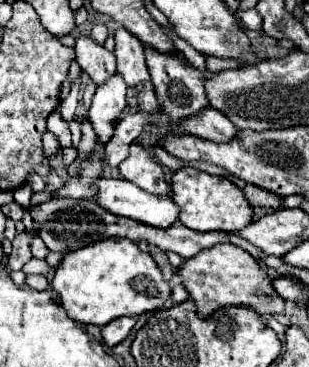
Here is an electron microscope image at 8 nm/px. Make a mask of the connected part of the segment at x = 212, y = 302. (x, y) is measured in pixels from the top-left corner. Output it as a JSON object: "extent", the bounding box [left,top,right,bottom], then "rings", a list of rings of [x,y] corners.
{"extent":[179,244,285,318],"rings":[[[217,244],[201,250],[197,256],[185,260],[185,268],[181,268],[179,276],[183,278],[183,286],[191,294],[191,300],[197,304],[201,318],[229,306],[253,308],[261,316],[275,316],[285,308],[285,300],[273,288],[273,278],[259,268],[259,262],[251,254],[233,244]]]}

